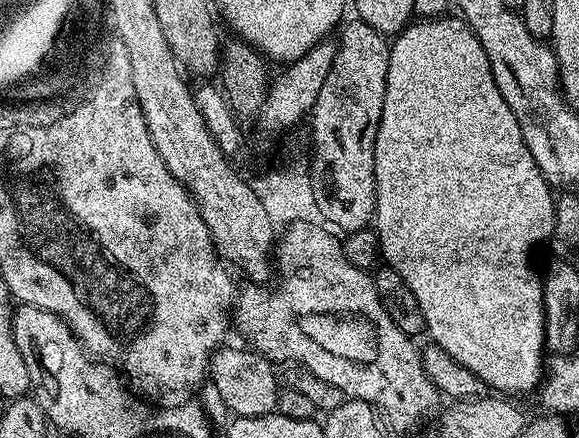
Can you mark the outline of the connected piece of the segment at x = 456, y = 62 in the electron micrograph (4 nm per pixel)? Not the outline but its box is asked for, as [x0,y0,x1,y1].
[374,16,556,396]

